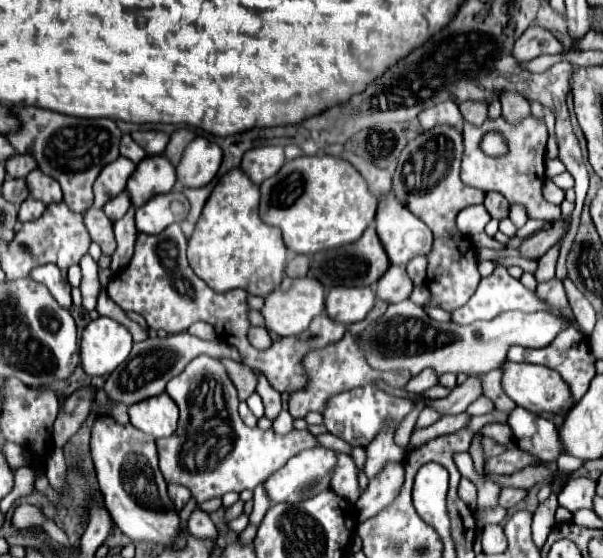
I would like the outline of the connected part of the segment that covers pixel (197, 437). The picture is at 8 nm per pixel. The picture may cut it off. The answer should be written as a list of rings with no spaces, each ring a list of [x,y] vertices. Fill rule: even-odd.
[[[199,355],[195,357],[183,373],[173,377],[167,383],[167,395],[177,403],[181,417],[179,417],[179,427],[175,435],[169,439],[159,439],[157,441],[157,451],[159,451],[159,469],[165,477],[165,481],[175,481],[185,485],[191,495],[197,499],[197,503],[213,499],[213,497],[223,497],[227,491],[241,493],[243,489],[255,489],[257,485],[265,483],[271,473],[275,473],[279,467],[283,467],[293,455],[301,453],[303,449],[313,449],[321,447],[317,437],[313,433],[297,431],[291,429],[287,435],[275,433],[273,429],[259,429],[259,427],[247,427],[237,411],[239,399],[237,399],[237,389],[233,381],[229,379],[223,363],[219,359],[213,359],[209,355]]]

